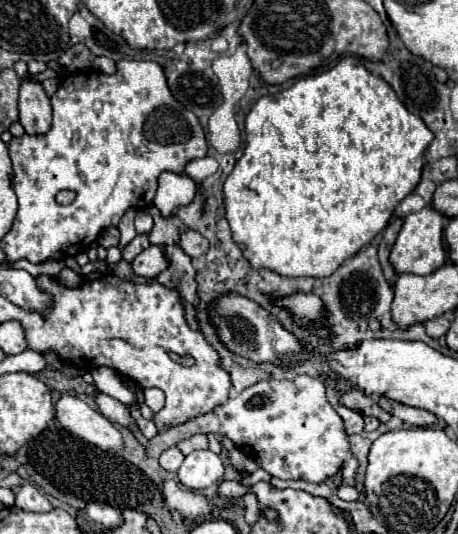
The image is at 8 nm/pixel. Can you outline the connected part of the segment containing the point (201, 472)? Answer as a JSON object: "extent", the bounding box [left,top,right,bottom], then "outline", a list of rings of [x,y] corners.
{"extent":[178,451,224,491],"outline":[[[194,451],[186,455],[184,463],[178,469],[178,479],[188,489],[200,491],[216,481],[220,481],[224,475],[224,465],[218,455],[212,451]]]}

